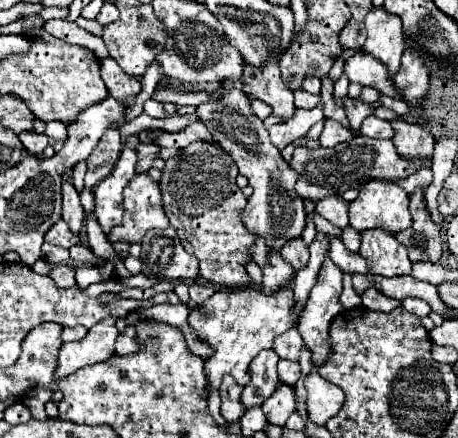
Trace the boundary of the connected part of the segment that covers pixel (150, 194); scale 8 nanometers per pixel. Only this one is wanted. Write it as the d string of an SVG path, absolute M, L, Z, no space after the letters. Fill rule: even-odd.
M135 174L125 186L123 222L107 234L111 244L141 242L151 228L167 228L169 218L163 212L161 188L149 174Z

